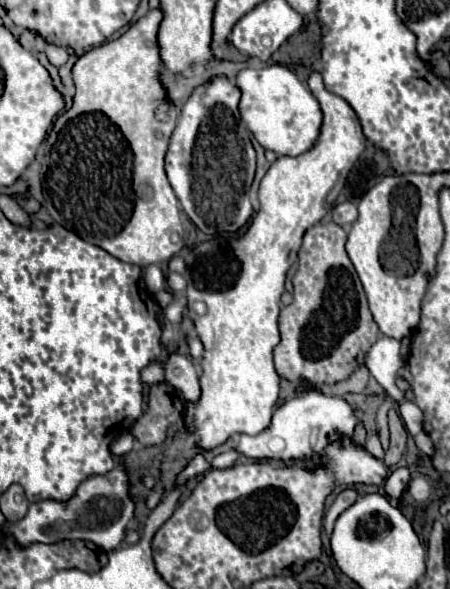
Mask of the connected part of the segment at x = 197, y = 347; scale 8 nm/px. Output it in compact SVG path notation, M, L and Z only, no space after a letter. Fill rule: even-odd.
M187 335L185 341L187 341L187 345L189 345L189 353L191 353L191 357L193 357L195 361L199 361L201 355L203 355L203 343L201 343L197 337L193 337L193 335Z

